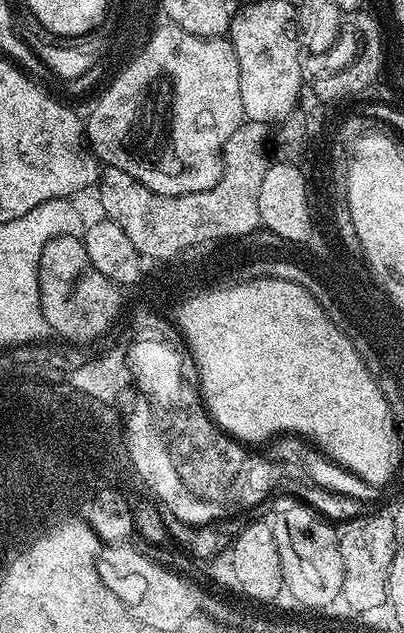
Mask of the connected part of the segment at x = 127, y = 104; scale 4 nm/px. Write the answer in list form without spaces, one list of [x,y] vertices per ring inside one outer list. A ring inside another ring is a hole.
[[[169,28],[168,31],[158,32],[156,39],[149,44],[149,48],[145,49],[144,56],[141,56],[141,59],[137,60],[136,64],[133,64],[129,71],[121,76],[111,90],[105,88],[101,94],[97,105],[89,112],[89,120],[87,116],[84,125],[87,143],[93,149],[93,155],[102,165],[123,170],[123,174],[131,174],[131,178],[135,178],[143,186],[147,186],[147,190],[164,196],[210,192],[221,181],[225,143],[231,138],[231,134],[235,134],[235,130],[239,130],[239,126],[245,120],[243,94],[239,94],[239,58],[233,49],[232,39],[226,38],[222,43],[215,44],[213,39],[207,42],[195,40],[184,32],[172,28]]]

